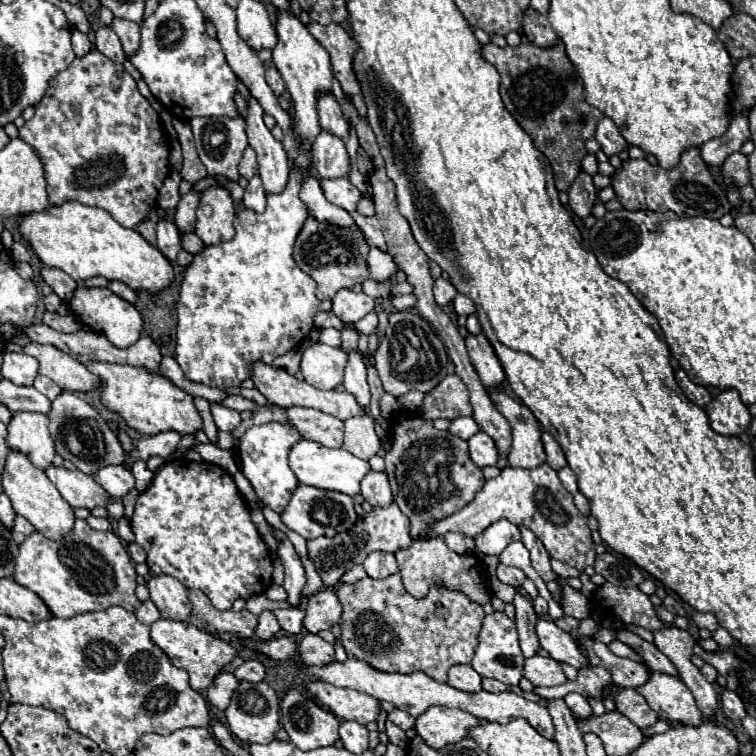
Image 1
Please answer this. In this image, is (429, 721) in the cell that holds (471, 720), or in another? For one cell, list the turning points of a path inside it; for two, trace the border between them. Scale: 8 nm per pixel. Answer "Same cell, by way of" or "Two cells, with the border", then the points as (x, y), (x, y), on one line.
Same cell, by way of (449, 720)

